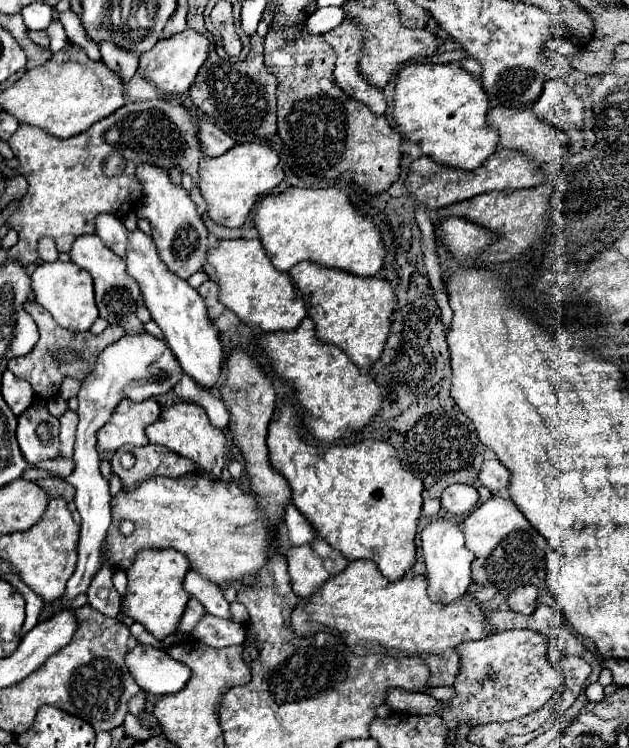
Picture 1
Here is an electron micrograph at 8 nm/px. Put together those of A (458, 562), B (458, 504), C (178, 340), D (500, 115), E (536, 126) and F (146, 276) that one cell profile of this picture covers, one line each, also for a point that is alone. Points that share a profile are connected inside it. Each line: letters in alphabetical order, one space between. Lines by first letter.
A
B
C F
D E

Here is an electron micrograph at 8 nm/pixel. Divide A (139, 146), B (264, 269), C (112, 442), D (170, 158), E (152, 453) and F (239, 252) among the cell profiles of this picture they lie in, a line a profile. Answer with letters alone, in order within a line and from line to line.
A D
B F
C
E

